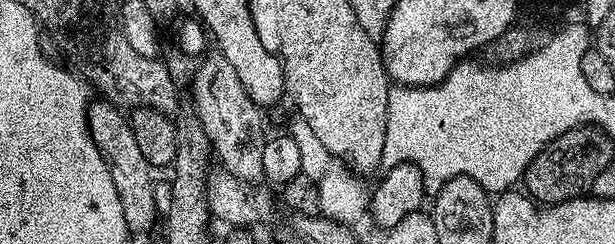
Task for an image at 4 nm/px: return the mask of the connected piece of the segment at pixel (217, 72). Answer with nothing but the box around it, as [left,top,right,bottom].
[191,54,267,186]

